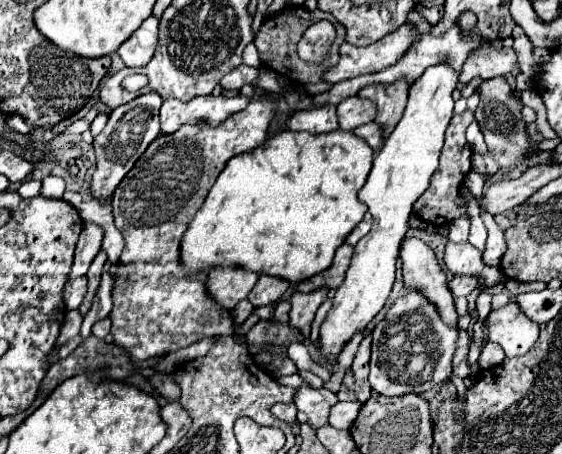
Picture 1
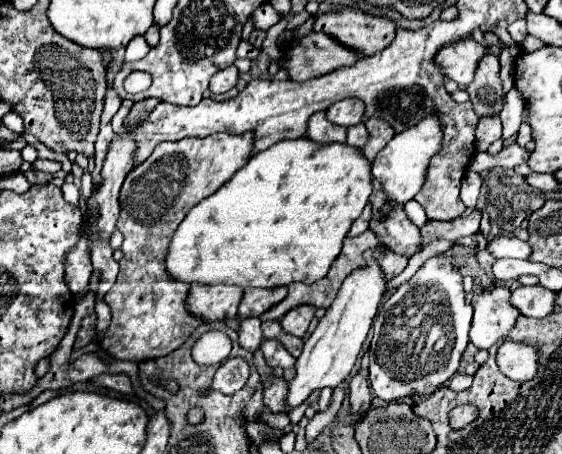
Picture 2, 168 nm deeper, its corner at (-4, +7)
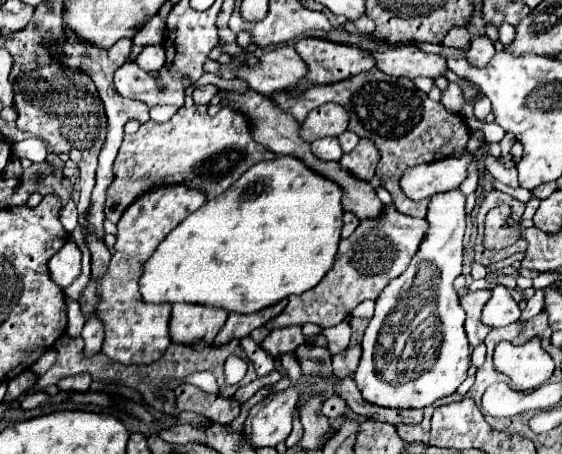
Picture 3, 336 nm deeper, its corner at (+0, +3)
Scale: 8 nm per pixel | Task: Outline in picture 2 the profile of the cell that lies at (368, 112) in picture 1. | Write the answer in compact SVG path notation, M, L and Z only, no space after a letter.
M341 100L337 104L331 104L325 114L333 124L347 128L361 122L363 112L365 112L365 106L361 104L361 100Z

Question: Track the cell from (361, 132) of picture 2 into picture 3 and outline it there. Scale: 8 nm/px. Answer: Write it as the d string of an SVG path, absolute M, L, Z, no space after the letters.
M343 132L341 136L339 136L339 142L341 142L341 148L343 148L343 152L351 152L355 146L357 146L357 142L359 142L359 136L355 134L355 132Z

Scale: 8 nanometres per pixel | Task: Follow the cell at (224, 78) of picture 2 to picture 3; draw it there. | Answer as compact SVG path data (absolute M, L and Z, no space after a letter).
M213 84L197 86L193 92L193 100L195 100L195 104L209 104L217 94L219 94L219 88Z

